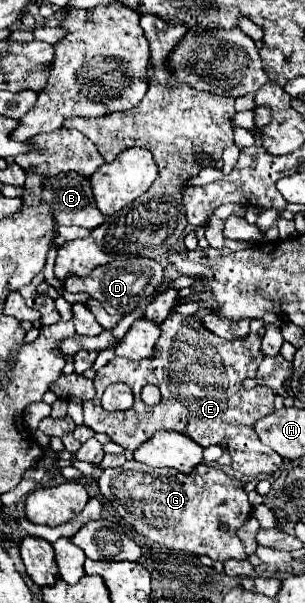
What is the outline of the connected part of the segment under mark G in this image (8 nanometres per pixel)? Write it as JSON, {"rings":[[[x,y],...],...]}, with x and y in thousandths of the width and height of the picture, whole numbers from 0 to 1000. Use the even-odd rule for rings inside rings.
{"rings":[[[413,765],[400,774],[341,778],[321,804],[361,837],[439,871],[459,887],[531,907],[682,920],[702,930],[813,924],[793,897],[774,891],[774,877],[826,854],[826,837],[793,808],[800,801],[748,791],[728,778],[656,771],[643,784],[603,788],[577,778],[498,778],[452,765]],[[728,867],[754,874],[748,884],[721,881]]]}

